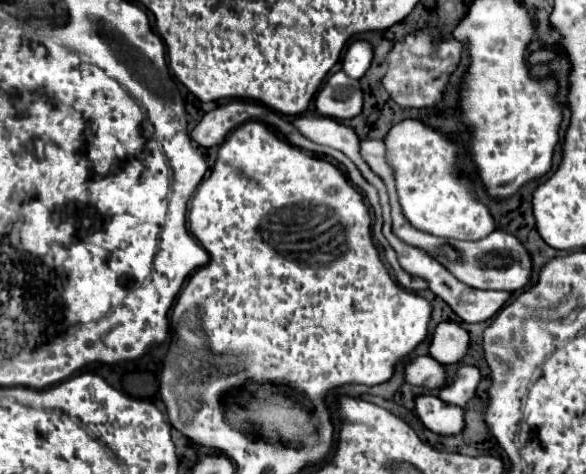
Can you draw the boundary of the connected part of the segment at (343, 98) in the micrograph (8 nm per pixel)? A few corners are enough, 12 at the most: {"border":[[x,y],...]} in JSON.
{"border":[[343,72],[315,96],[319,114],[333,120],[355,118],[363,96]]}

